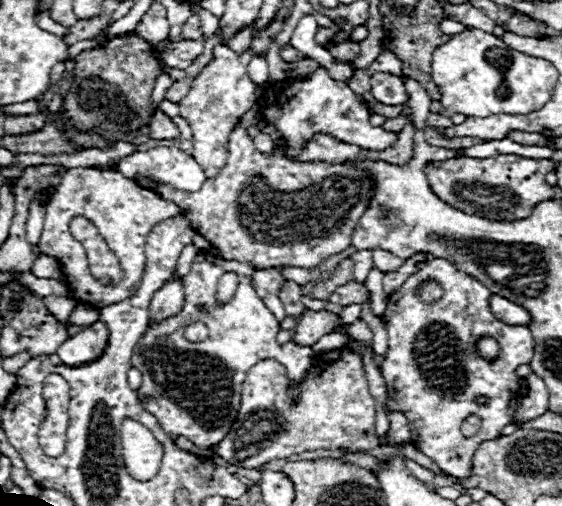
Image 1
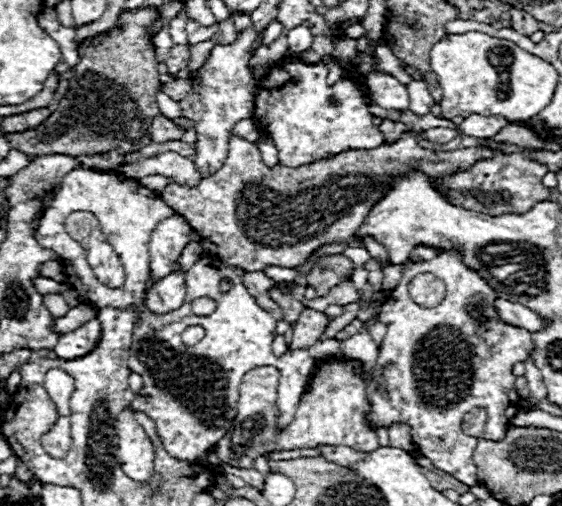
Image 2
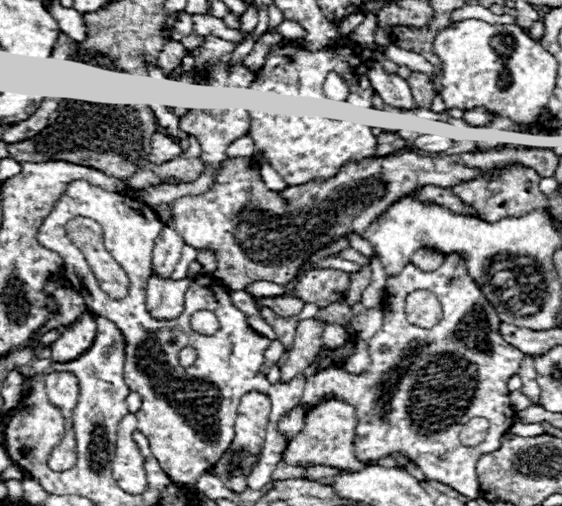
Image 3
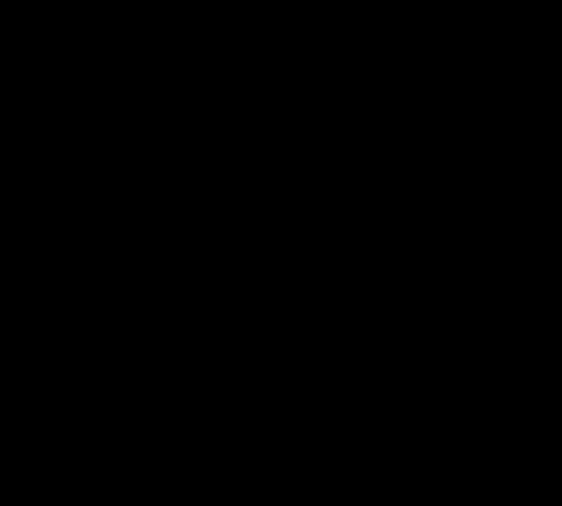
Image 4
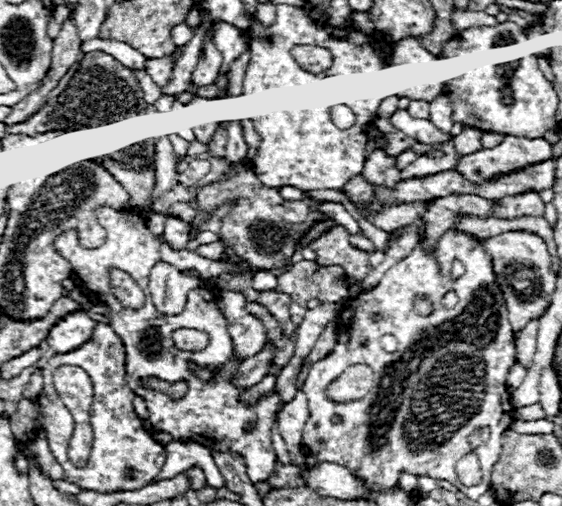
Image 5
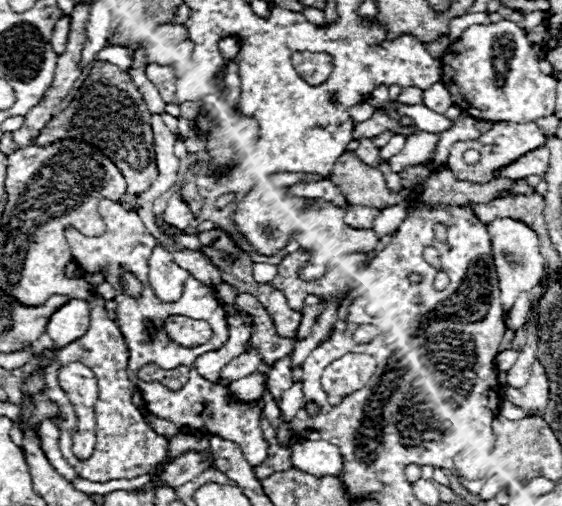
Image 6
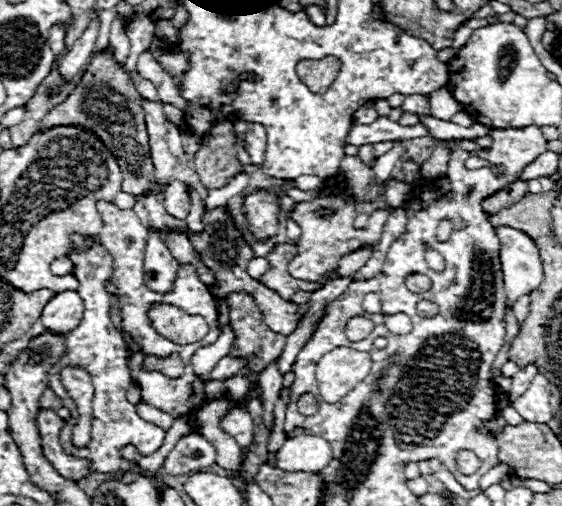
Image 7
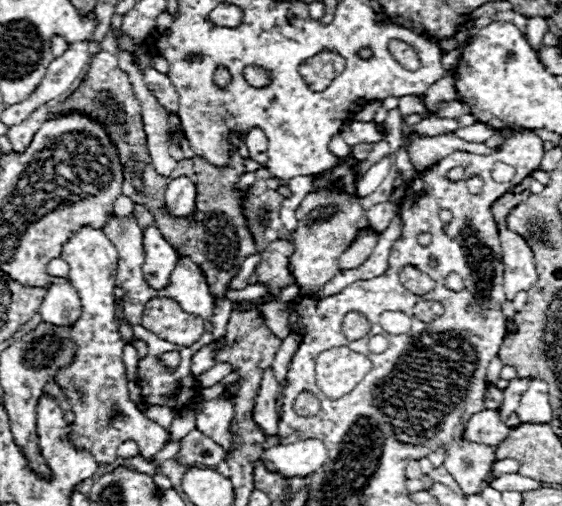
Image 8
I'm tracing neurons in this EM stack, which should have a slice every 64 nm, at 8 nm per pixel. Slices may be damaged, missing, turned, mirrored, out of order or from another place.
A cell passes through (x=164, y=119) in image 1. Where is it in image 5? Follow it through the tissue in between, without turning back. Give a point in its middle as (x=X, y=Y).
(x=165, y=167)

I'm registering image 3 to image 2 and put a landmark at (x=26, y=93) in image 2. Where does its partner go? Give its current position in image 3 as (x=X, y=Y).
(x=25, y=108)

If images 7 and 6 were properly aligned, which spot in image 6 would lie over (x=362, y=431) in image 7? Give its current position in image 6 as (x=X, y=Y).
(x=366, y=436)

